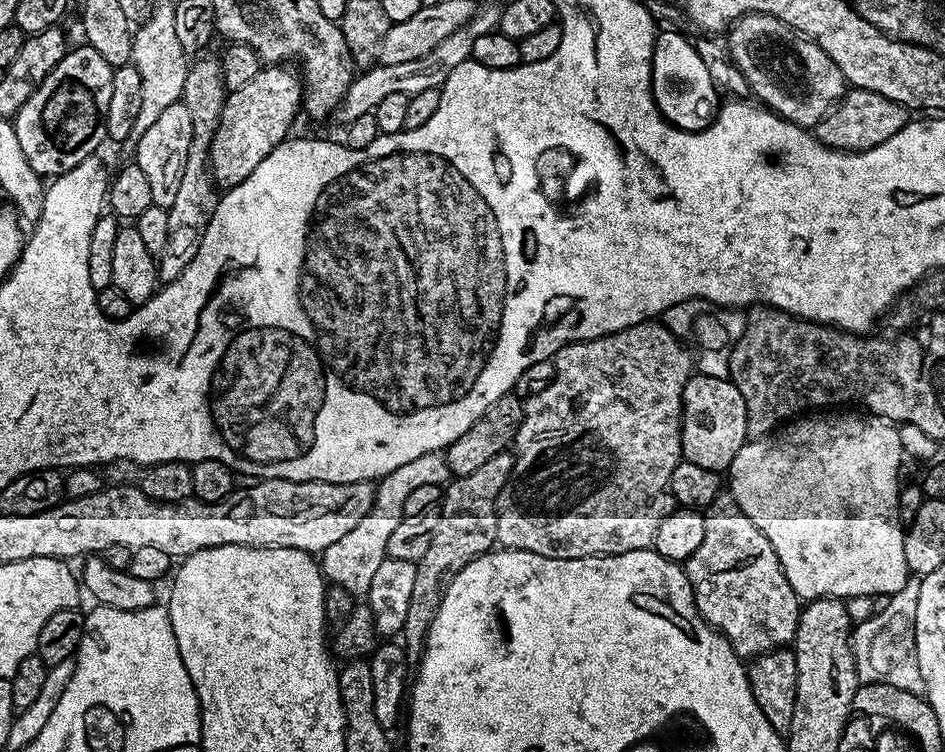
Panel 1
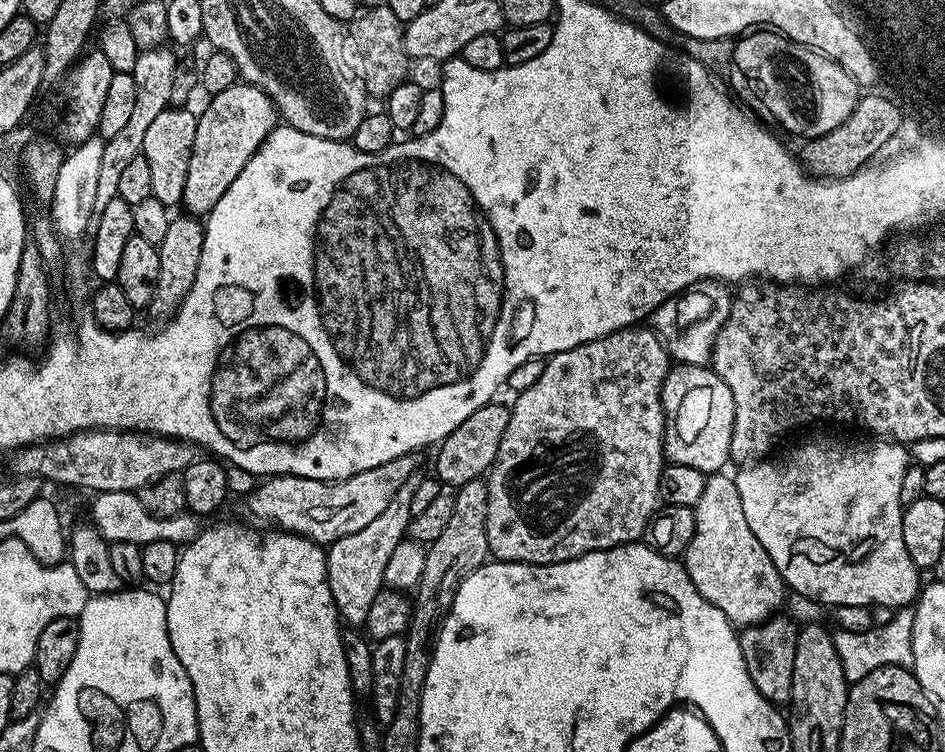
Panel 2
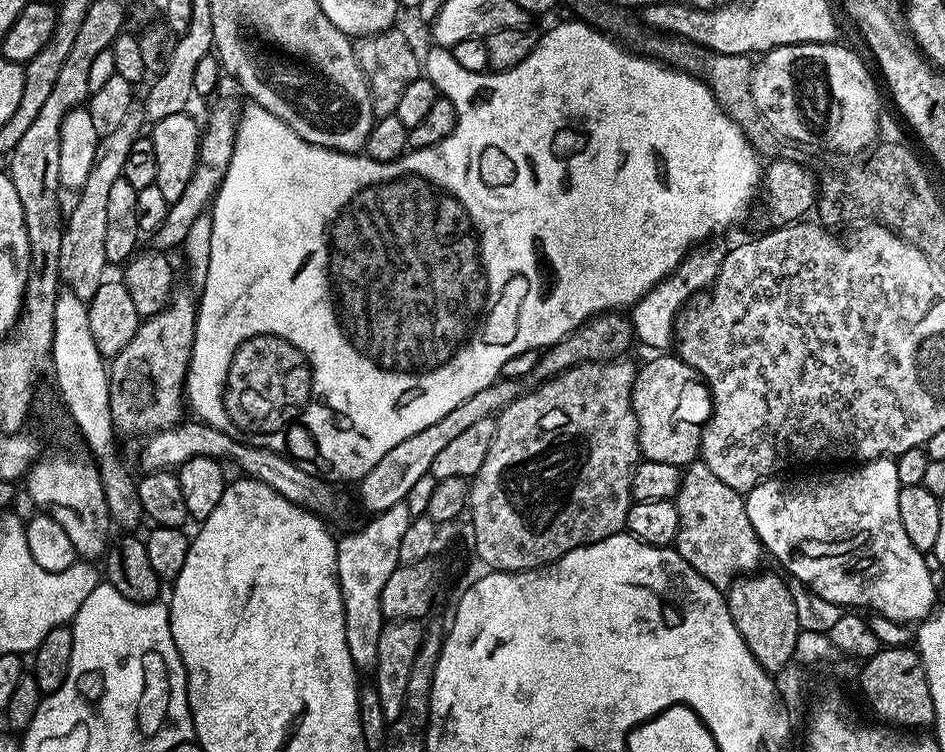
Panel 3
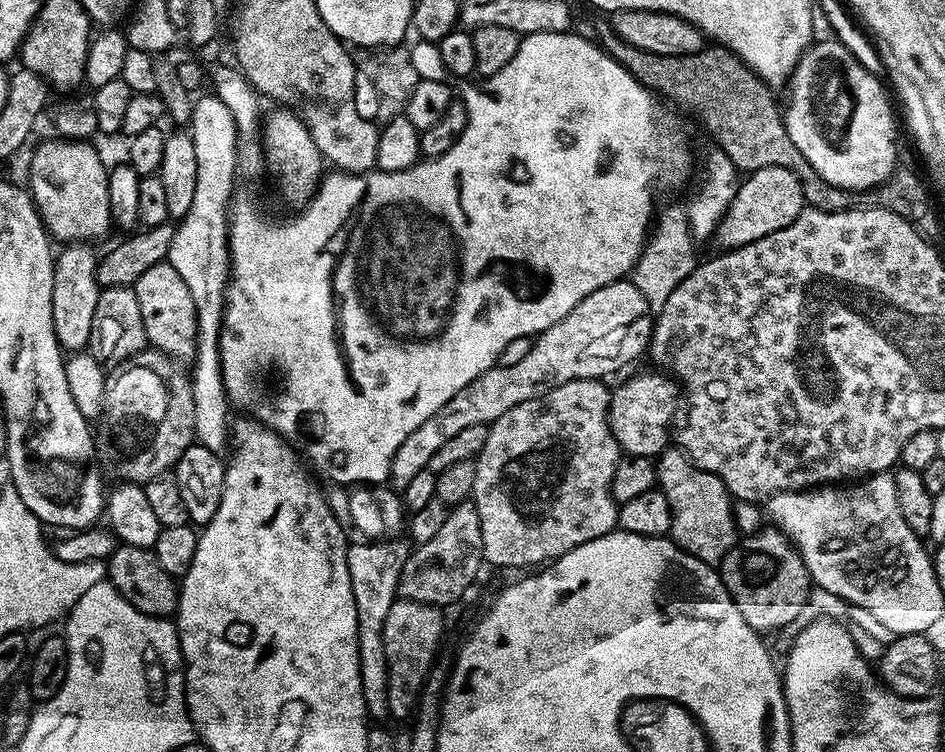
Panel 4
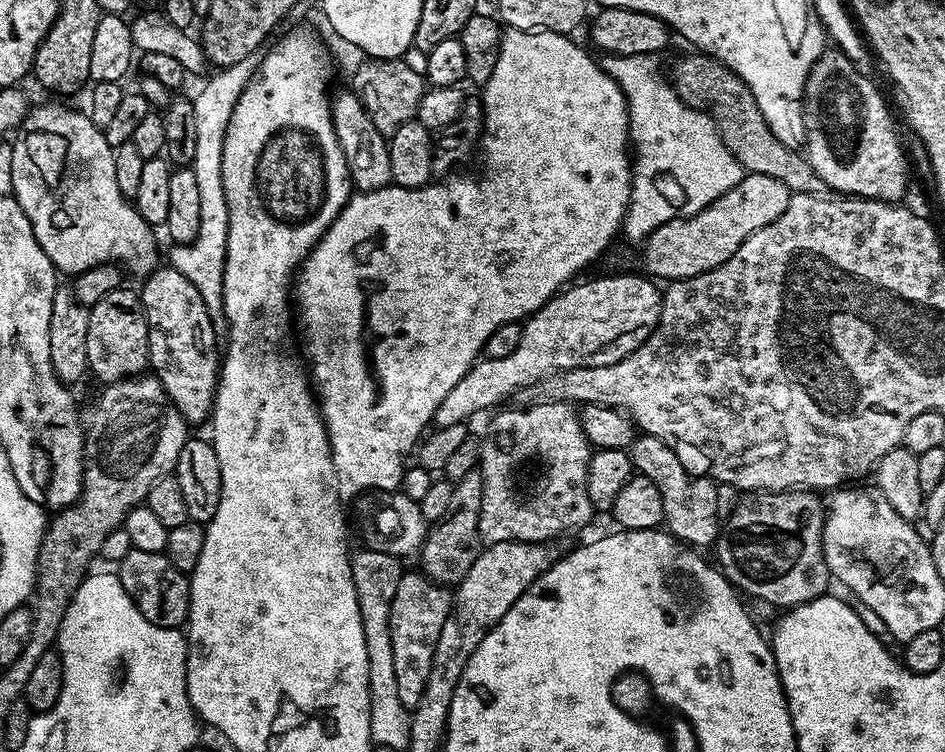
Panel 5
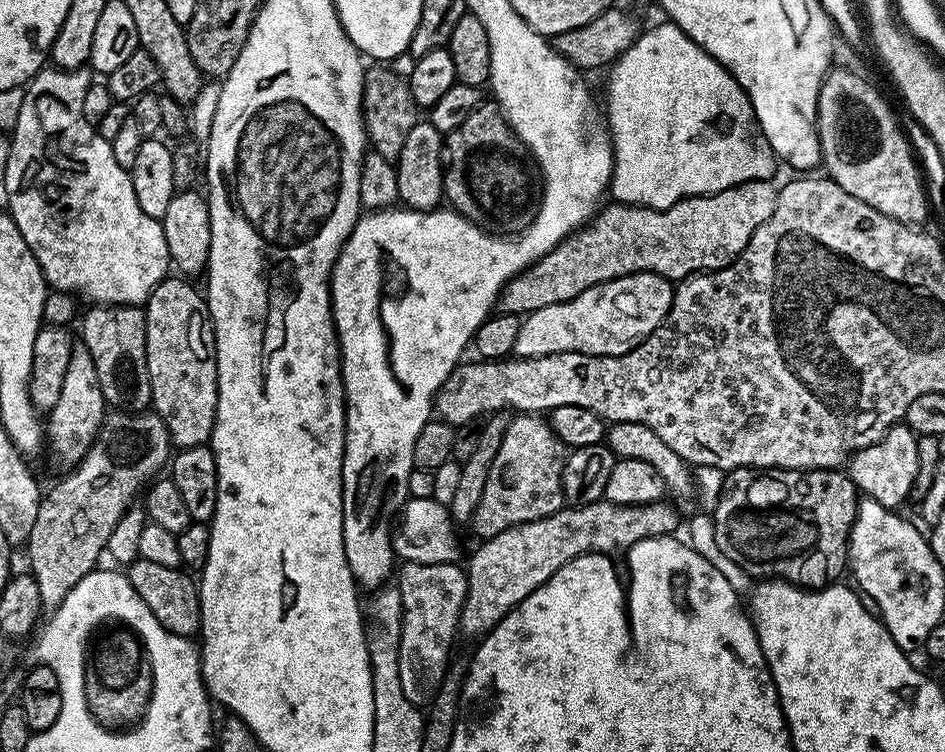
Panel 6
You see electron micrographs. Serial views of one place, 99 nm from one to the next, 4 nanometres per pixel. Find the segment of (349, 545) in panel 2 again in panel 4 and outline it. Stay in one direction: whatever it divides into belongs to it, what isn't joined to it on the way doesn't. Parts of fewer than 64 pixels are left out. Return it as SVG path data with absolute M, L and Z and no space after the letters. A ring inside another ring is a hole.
M384 539L388 540L382 541L381 544L371 542L366 546L354 545L348 550L350 586L354 590L354 606L358 616L358 658L364 710L376 722L383 721L388 716L388 675L386 650L382 646L382 630L386 626L386 614L390 614L390 606L398 598L402 566L406 566L406 558L410 551L407 539Z

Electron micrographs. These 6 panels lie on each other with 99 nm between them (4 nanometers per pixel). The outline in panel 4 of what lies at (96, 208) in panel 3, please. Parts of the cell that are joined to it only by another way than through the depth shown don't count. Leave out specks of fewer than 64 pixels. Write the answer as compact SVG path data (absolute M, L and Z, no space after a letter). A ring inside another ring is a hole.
M68 242L55 253L52 266L52 321L54 334L65 353L83 353L88 346L94 306L98 306L100 284L96 281L98 252L88 242Z

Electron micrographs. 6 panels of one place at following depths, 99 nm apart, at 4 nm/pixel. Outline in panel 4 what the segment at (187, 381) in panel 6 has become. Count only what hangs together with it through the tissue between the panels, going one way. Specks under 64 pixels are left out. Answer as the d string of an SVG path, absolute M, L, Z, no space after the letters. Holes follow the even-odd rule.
M165 262L150 266L135 282L136 297L138 298L138 310L142 310L142 326L146 330L148 344L157 352L165 352L177 362L191 361L196 350L196 314L189 287L182 280L181 275L174 266Z

